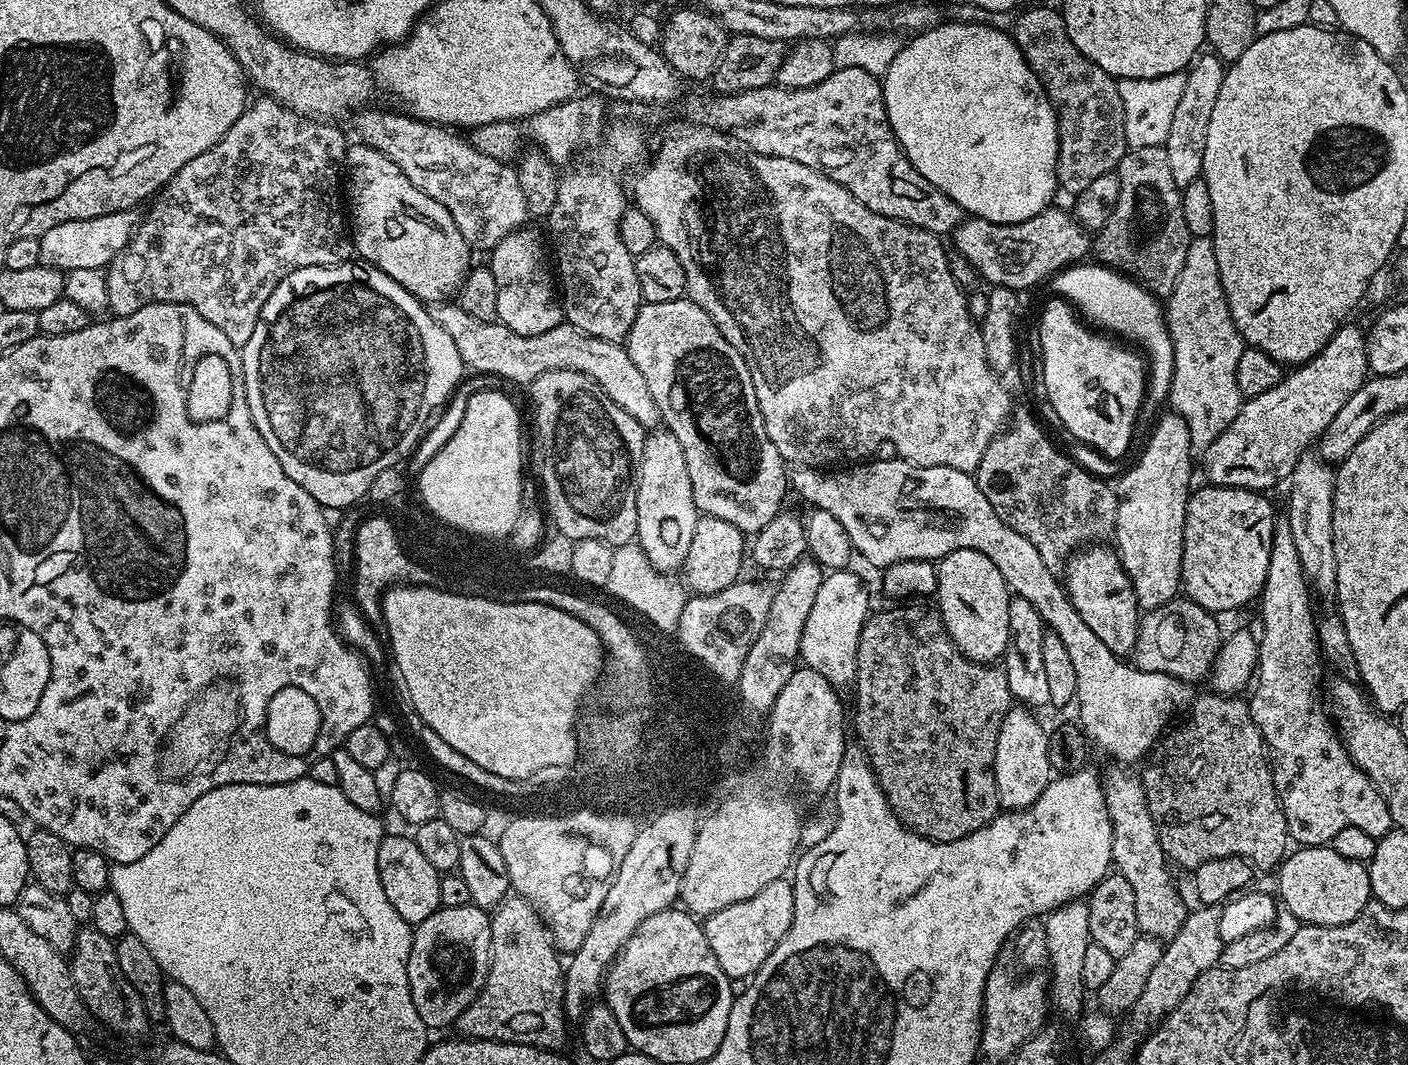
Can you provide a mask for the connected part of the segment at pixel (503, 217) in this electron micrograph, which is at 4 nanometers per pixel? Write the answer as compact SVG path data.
M368 108L355 113L356 132L360 135L357 137L386 158L390 158L390 162L394 162L394 166L398 166L398 170L402 170L402 174L406 174L406 178L410 178L410 182L414 182L414 186L422 190L422 194L434 198L434 202L442 202L442 206L450 210L450 218L454 218L454 226L458 226L469 249L497 248L502 238L529 223L530 215L522 187L519 186L519 174L511 163L490 158L490 154L482 154L482 150L478 150L465 137L464 140L460 137L463 135L447 127L430 124L427 120L418 120L411 114L402 116L398 112L382 112L374 109Z

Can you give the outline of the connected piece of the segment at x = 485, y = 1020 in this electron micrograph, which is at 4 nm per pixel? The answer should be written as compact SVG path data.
M509 894L491 913L492 961L488 977L474 1002L462 1010L455 1031L469 1040L525 1044L563 1049L570 1021L564 1015L564 974L561 957L543 920L526 898Z

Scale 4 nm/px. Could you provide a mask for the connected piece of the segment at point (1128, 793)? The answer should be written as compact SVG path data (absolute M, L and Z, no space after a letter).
M1120 766L1112 767L1116 768L1102 776L1106 810L1112 823L1112 863L1115 871L1126 878L1126 882L1130 882L1130 887L1134 889L1134 910L1138 914L1141 933L1148 937L1163 938L1165 941L1172 940L1188 917L1189 905L1184 905L1184 900L1172 881L1173 869L1160 845L1143 783L1128 773L1131 771Z

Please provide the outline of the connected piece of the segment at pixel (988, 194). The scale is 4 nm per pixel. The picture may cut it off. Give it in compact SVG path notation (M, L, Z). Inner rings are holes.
M941 22L909 40L890 62L882 87L892 133L914 170L978 220L1017 224L1049 207L1052 195L1058 192L1056 159L1060 139L1056 111L1011 35L989 24Z

